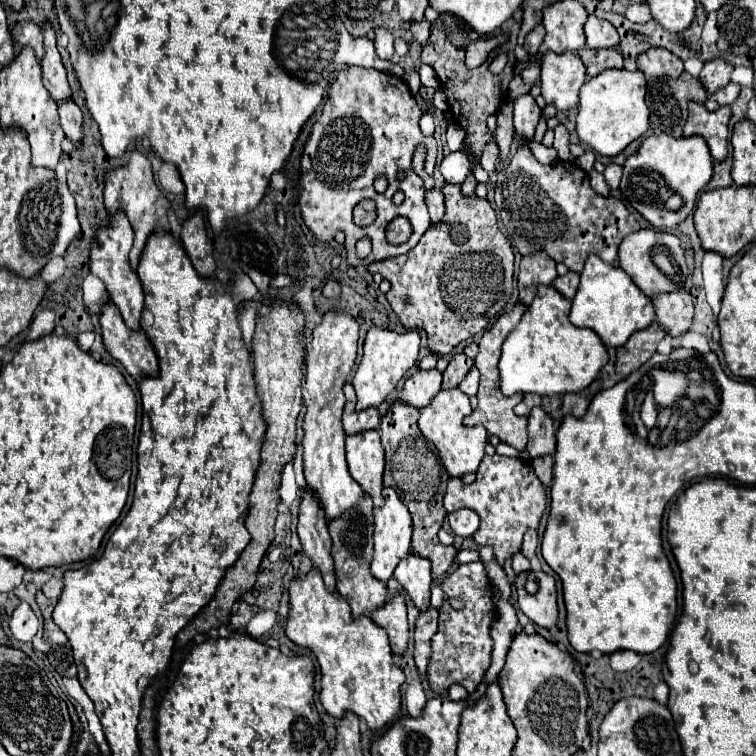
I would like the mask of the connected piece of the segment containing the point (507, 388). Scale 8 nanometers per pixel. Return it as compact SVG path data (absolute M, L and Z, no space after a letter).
M539 286L535 300L523 314L517 328L503 342L499 360L501 392L513 396L517 392L533 392L541 398L553 394L579 392L587 388L609 360L601 338L593 330L577 328L569 322L571 302L553 286Z

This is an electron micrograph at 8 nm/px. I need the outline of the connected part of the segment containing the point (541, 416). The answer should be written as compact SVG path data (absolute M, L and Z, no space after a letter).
M533 408L529 414L529 442L527 442L527 460L535 460L555 452L555 426L547 412Z

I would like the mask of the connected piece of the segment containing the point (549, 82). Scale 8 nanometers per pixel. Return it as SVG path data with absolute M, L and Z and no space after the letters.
M575 52L567 54L543 54L541 62L541 94L547 104L553 104L559 112L571 110L579 104L579 90L585 84L585 66Z

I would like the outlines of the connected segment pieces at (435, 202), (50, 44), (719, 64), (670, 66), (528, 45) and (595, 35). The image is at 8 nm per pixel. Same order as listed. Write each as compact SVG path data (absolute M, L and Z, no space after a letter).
M439 188L427 192L425 194L425 202L427 202L429 214L431 214L431 224L439 224L443 220L443 214L445 214L445 198L443 198L443 192Z
M49 22L43 24L43 34L45 34L45 56L41 60L41 70L43 70L43 84L49 90L49 94L59 102L63 98L71 96L65 68L61 62L61 56L55 46L55 30Z
M721 58L705 62L705 66L703 66L701 74L699 74L699 80L705 86L707 94L715 94L719 88L727 86L731 70L733 70L733 66L729 62L725 62L725 60L721 60Z
M649 48L647 52L639 54L637 66L649 78L657 76L679 78L679 74L683 74L683 60L665 48Z
M537 24L537 26L527 34L523 46L525 46L525 50L527 50L531 56L535 56L535 54L539 52L539 46L543 44L543 36L545 36L543 24Z
M589 16L585 24L585 36L587 36L589 48L617 48L619 46L617 28L611 22L599 20L595 16Z

